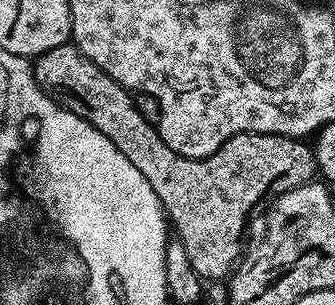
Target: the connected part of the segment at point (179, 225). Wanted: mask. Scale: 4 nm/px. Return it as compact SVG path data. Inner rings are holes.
M72 41L55 49L47 49L47 53L36 56L33 75L37 78L37 84L60 107L75 113L75 117L83 117L83 121L95 125L95 129L99 129L99 133L103 133L103 137L107 137L107 141L111 141L111 145L115 145L115 149L119 149L119 153L123 153L123 157L127 157L127 161L131 161L131 165L135 165L135 169L139 169L139 173L147 177L151 189L155 189L155 197L159 197L163 205L175 237L181 242L183 249L187 249L191 269L195 269L195 273L202 281L225 281L233 274L243 255L241 242L245 239L245 226L248 225L253 210L265 198L268 200L270 197L287 193L299 185L310 182L318 174L317 159L313 156L312 146L291 135L239 133L231 137L215 153L202 159L188 159L175 153L175 149L167 149L167 145L157 133L156 126L139 113L136 98L129 88L103 73L103 69L95 65L95 61L87 58Z

